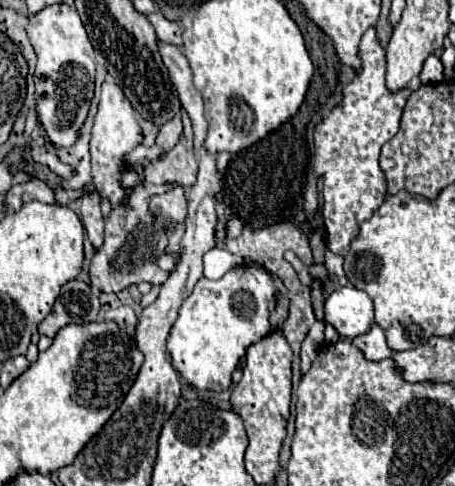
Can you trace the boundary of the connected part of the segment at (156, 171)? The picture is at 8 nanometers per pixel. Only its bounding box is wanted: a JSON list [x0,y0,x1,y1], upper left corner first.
[144,112,196,184]

